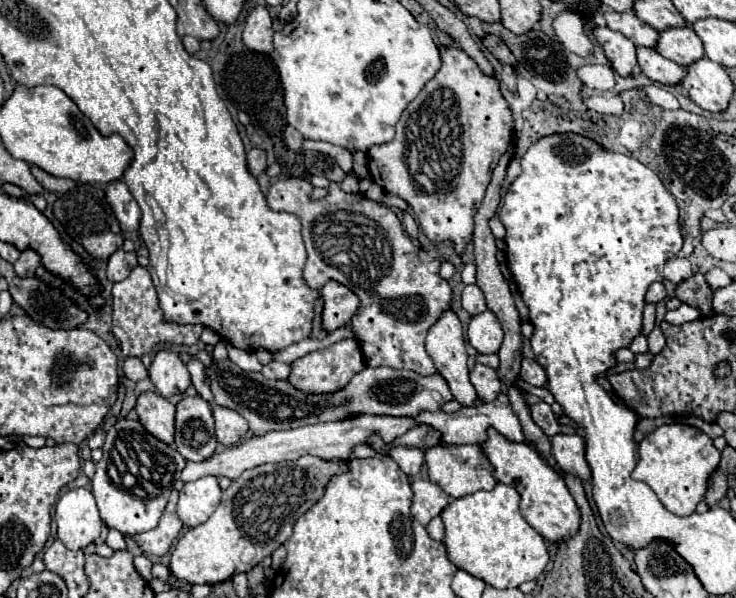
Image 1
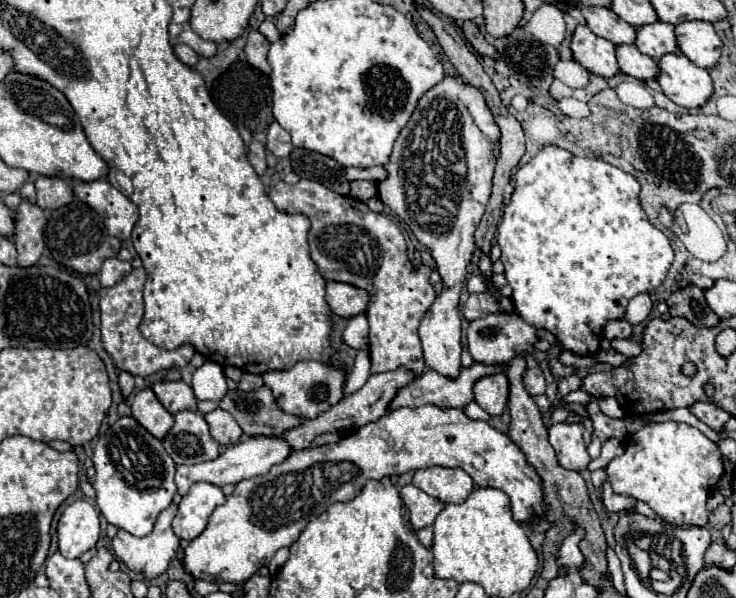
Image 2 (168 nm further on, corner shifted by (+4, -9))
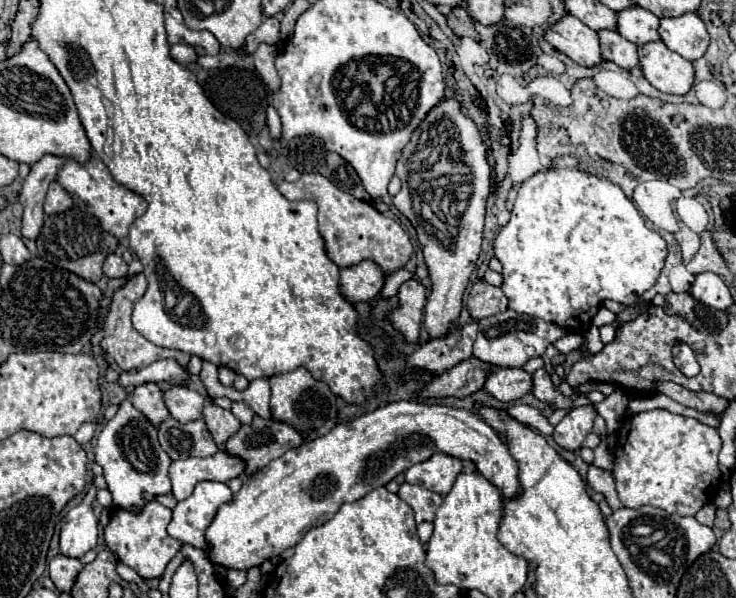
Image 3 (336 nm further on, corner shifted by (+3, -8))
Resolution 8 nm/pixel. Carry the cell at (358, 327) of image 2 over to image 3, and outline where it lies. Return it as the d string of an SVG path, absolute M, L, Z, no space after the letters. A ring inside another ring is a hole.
M396 270L390 278L386 278L386 284L384 284L384 288L382 288L382 296L386 296L386 298L390 298L390 296L394 296L394 294L398 294L398 288L400 288L400 284L402 282L406 282L406 280L410 280L412 278L412 274L408 272L408 270Z

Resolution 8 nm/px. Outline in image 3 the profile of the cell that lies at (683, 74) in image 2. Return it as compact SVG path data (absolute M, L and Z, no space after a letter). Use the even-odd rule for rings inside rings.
M648 42L638 46L640 68L644 78L658 90L668 94L686 94L694 82L694 68L690 60L666 48L664 42Z

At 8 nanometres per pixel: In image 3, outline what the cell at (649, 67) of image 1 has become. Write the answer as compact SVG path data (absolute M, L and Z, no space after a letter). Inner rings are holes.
M600 30L600 52L604 60L612 60L624 70L632 70L638 66L638 52L636 46L624 40L616 30Z

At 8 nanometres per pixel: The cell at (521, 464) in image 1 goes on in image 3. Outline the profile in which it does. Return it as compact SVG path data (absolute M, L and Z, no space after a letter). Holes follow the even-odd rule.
M402 400L376 408L360 418L340 422L328 434L288 450L284 456L248 476L242 490L234 494L234 500L218 508L214 522L206 530L206 540L212 544L212 552L208 556L214 564L224 568L248 570L252 566L260 566L272 556L280 556L286 548L296 546L310 528L328 522L344 502L356 502L374 488L386 486L400 472L406 472L416 462L428 460L436 452L472 462L476 470L502 492L504 498L514 498L520 494L518 464L510 456L508 446L484 420L462 408Z

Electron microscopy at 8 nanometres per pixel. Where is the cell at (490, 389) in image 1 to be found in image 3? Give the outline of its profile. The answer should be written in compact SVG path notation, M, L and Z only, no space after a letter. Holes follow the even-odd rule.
M500 368L486 380L486 390L500 402L512 402L532 390L532 374L522 368Z

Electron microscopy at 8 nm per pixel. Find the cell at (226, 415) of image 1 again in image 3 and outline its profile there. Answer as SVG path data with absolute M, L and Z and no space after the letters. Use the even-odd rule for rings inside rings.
M216 404L204 406L204 422L218 446L222 446L240 428L240 422L236 420L236 416L230 410L224 410Z

